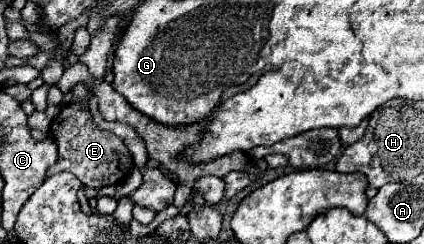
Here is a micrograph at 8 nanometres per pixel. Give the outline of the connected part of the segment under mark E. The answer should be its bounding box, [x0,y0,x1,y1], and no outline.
[46,101,134,189]

